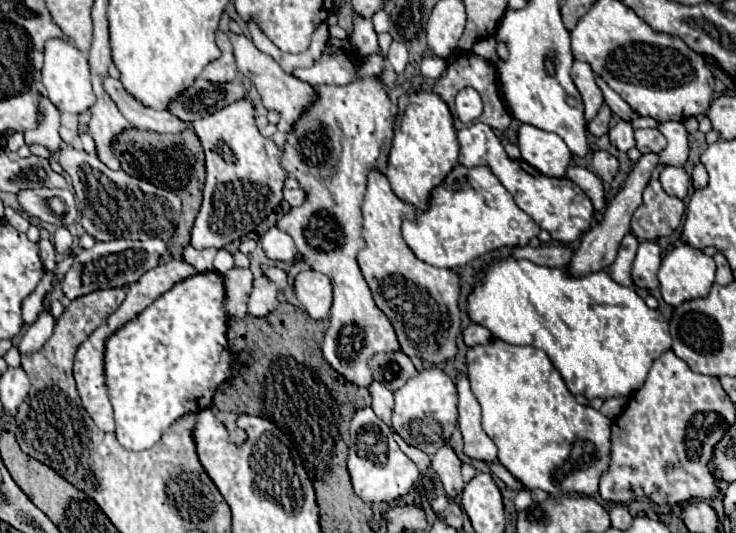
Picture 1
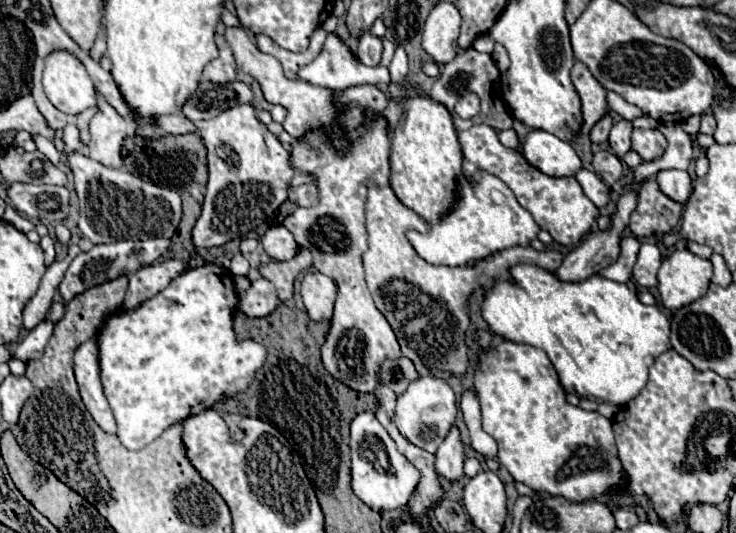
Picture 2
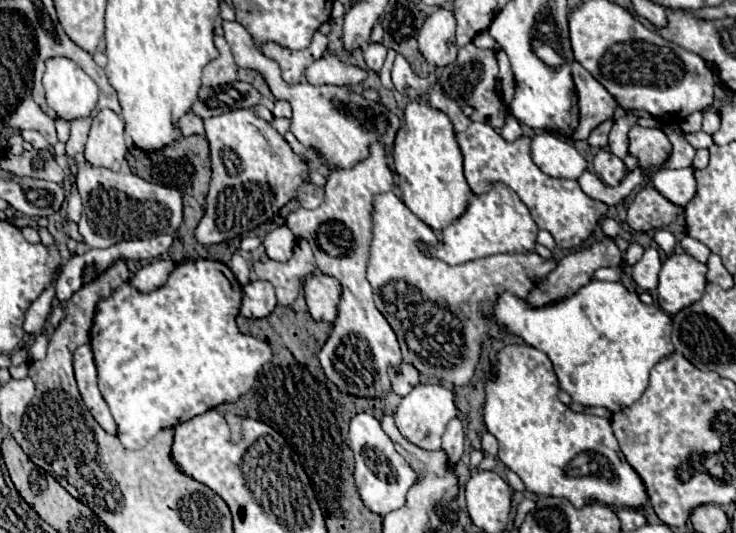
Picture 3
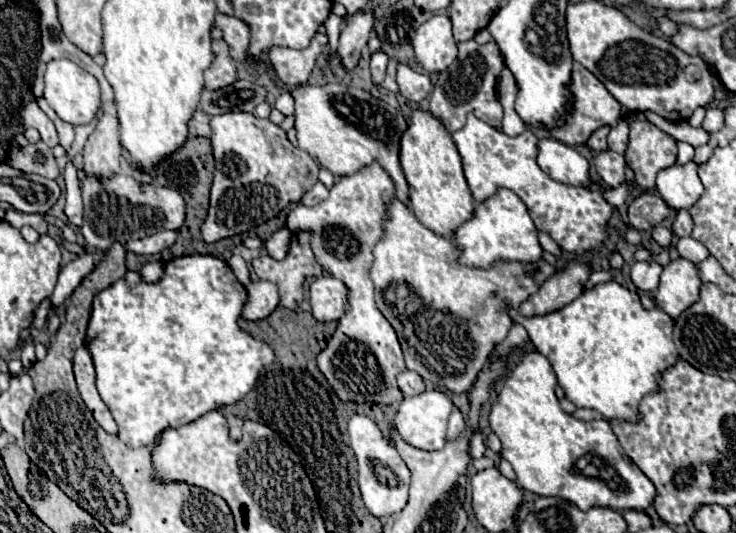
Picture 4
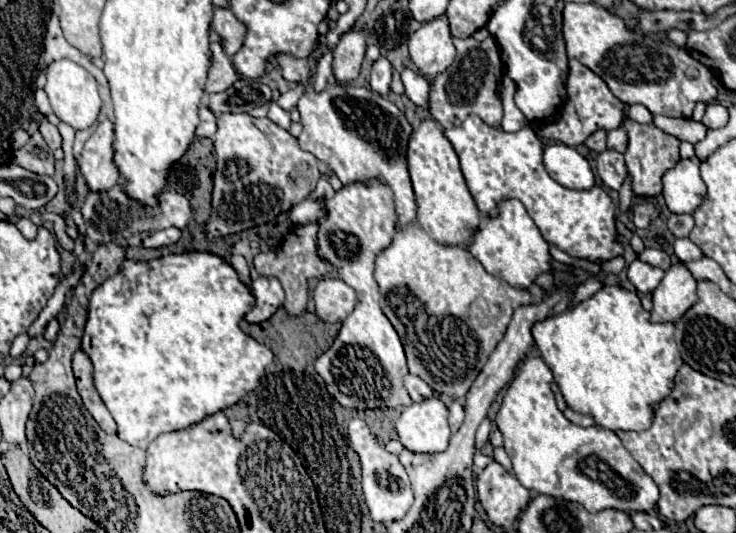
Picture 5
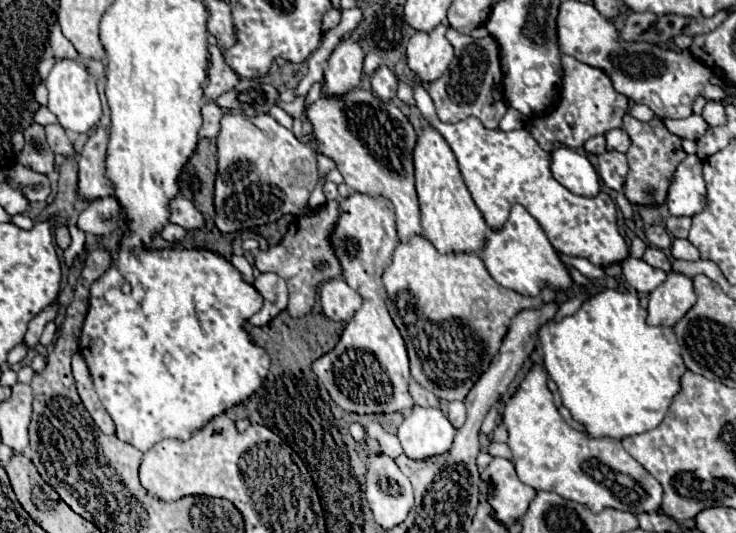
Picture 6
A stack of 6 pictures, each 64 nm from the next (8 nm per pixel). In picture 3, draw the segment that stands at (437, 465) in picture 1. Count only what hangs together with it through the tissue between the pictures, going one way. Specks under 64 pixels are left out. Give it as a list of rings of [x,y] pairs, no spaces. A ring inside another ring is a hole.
[[[458,418],[450,420],[450,424],[442,436],[442,450],[446,452],[448,466],[454,468],[464,454],[464,426]]]

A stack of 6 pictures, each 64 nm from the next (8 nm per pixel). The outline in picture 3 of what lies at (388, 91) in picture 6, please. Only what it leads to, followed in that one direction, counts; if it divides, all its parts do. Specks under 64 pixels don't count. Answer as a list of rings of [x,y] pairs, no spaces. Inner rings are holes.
[[[368,42],[366,48],[362,50],[364,54],[364,60],[366,60],[366,66],[374,72],[380,72],[382,64],[384,64],[384,58],[386,58],[386,48],[378,42]]]

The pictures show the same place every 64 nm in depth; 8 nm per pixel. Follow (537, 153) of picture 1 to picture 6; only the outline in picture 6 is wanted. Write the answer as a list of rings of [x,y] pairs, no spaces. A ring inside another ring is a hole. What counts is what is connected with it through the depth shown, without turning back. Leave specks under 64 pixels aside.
[[[560,146],[550,152],[550,170],[552,176],[566,186],[570,192],[580,196],[594,196],[600,192],[598,174],[586,156],[580,156],[576,150]]]

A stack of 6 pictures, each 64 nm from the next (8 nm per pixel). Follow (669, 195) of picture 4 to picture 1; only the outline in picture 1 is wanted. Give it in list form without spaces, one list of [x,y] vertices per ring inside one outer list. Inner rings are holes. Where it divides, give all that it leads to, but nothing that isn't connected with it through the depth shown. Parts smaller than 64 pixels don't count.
[[[664,166],[660,170],[660,184],[670,196],[684,198],[688,194],[690,176],[682,166]]]

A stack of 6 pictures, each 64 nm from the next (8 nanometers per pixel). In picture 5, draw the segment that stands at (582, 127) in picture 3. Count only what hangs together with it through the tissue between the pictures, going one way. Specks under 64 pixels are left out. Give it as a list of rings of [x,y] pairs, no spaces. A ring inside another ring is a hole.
[[[570,60],[566,92],[568,92],[568,102],[562,108],[560,116],[544,126],[534,126],[542,138],[552,142],[562,142],[566,146],[578,146],[596,130],[614,130],[622,124],[626,106],[620,100],[616,100],[616,96],[612,96],[610,88],[604,84],[604,80],[600,80],[600,76],[596,76],[590,68],[584,68],[584,64],[580,64],[578,60]]]

